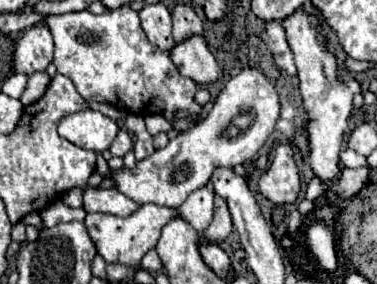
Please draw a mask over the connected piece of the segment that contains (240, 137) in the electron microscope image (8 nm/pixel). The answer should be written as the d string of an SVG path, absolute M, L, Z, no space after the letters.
M242 68L240 74L230 78L216 98L208 116L198 122L194 128L180 132L166 148L156 150L144 160L136 162L136 168L120 168L110 170L108 162L104 162L102 154L98 158L98 174L106 180L114 182L114 188L128 196L138 204L158 204L178 208L188 194L204 188L214 170L218 168L234 168L236 164L244 164L258 154L274 124L280 116L280 102L274 86L266 80L260 68Z

